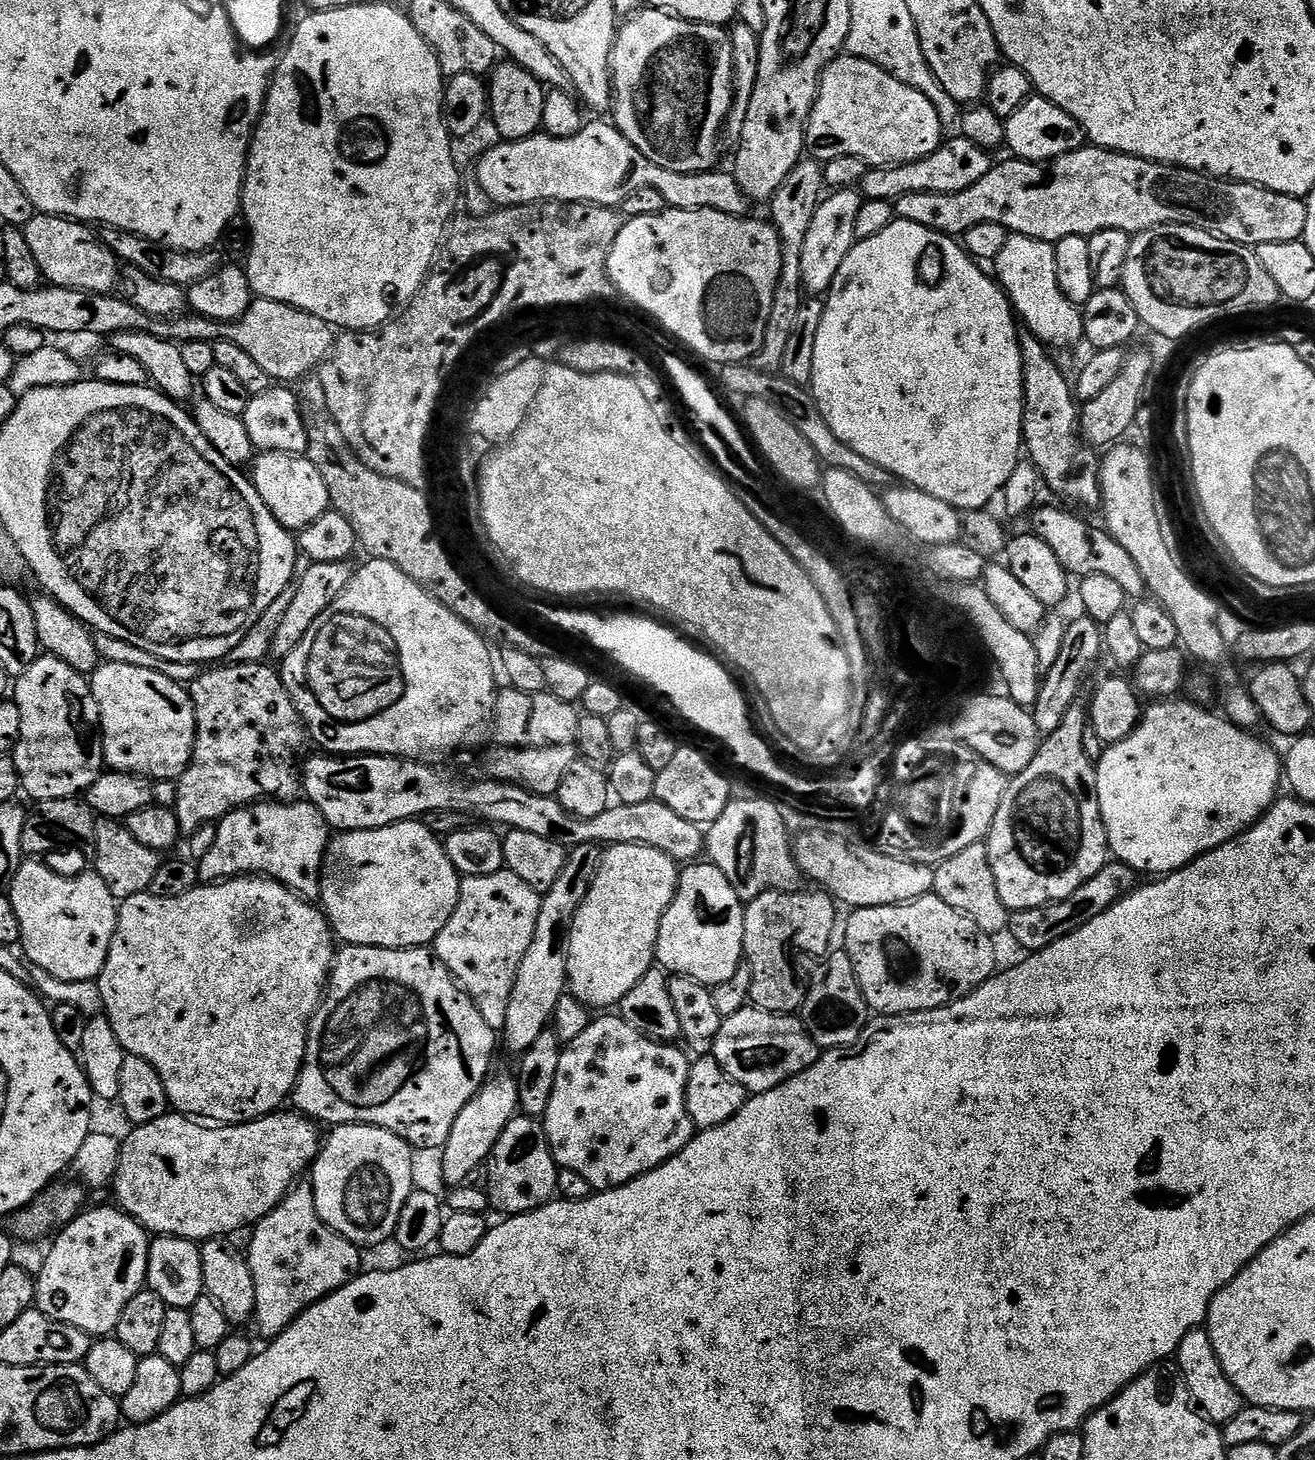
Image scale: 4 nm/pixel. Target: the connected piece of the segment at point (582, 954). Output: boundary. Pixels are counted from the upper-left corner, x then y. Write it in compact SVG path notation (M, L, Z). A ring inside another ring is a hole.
M614 844L611 845L599 857L599 864L596 868L596 875L592 879L592 883L585 894L584 900L577 907L576 912L573 914L571 927L567 931L566 945L567 945L567 991L577 1000L582 1002L590 1010L597 1010L596 1008L604 1008L600 1010L608 1010L611 1006L619 1005L620 999L626 994L630 994L630 990L634 990L634 986L638 986L638 982L645 974L653 971L654 961L656 958L656 943L658 942L658 930L662 922L662 914L666 914L666 910L670 906L670 902L676 893L676 887L680 881L681 869L678 867L677 861L668 856L662 850L654 850L645 844Z

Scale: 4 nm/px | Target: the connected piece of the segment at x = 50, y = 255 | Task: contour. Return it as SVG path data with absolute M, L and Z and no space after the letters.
M37 214L23 230L26 243L38 261L41 277L49 285L105 294L117 287L117 258L87 223L69 220L67 216Z

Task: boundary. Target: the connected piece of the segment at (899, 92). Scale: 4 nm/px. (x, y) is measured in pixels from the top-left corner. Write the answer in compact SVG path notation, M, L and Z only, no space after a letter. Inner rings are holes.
M841 54L826 65L820 76L816 104L812 107L810 128L816 131L816 148L827 158L857 156L872 168L886 168L894 164L918 162L934 150L938 150L946 139L945 121L938 118L938 110L926 94L898 82L891 72L874 62L857 56Z

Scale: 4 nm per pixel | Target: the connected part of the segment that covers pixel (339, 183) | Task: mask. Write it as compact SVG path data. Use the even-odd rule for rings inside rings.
M362 2L358 6L346 6L325 12L309 11L307 15L300 25L295 25L290 46L272 76L268 97L264 99L264 112L252 134L248 165L244 167L244 197L240 200L240 206L242 220L248 223L248 232L252 235L252 245L248 248L248 264L246 263L248 281L259 299L282 302L314 314L332 325L333 329L354 332L375 330L387 324L393 319L397 309L416 297L436 263L446 233L457 215L456 204L458 208L462 200L462 175L456 169L456 160L452 157L454 137L444 121L446 77L434 50L430 50L422 34L414 30L410 18L401 9L399 12L388 4ZM358 116L376 116L376 120L380 120L380 128L388 132L388 140L392 140L392 152L388 152L388 160L384 160L384 164L372 164L372 168L356 168Z

